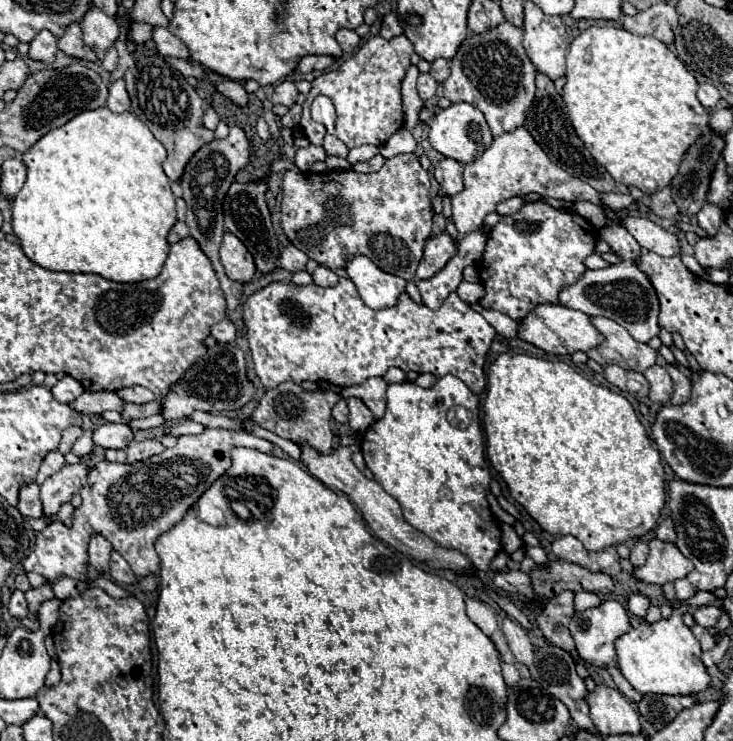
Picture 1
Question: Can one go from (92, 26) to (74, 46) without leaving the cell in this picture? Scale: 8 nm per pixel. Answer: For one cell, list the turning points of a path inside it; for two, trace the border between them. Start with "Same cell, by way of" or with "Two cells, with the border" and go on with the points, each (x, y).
Two cells, with the border (80, 23), (83, 40), (85, 41), (85, 44), (87, 44), (87, 46), (90, 46), (93, 49), (93, 52), (95, 52), (97, 62)

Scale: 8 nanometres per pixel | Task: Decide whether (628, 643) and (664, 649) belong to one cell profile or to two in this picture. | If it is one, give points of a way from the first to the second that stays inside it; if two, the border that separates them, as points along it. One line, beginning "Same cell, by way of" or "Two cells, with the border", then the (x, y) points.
Same cell, by way of (646, 656)

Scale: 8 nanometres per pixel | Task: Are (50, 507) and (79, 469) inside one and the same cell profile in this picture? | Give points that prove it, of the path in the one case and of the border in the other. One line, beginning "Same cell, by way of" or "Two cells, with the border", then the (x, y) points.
Same cell, by way of (46, 495)

